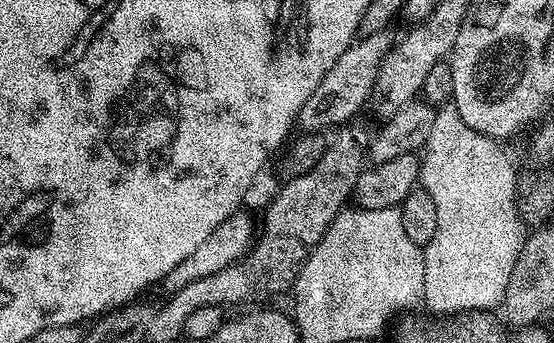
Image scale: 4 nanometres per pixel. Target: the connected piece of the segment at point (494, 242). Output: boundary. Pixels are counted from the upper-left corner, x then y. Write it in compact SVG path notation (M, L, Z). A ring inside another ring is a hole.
M453 101L439 105L439 108L435 111L431 133L426 139L419 163L420 186L428 190L428 194L431 195L432 202L435 203L437 210L436 231L432 236L432 240L423 248L425 268L422 302L423 305L426 304L428 306L427 311L429 313L443 316L467 311L491 311L501 307L504 293L508 290L509 275L512 274L516 259L520 256L520 250L523 249L526 228L517 209L518 173L516 174L511 160L502 152L497 144L499 143L493 137L482 135L479 131L468 126L468 124L464 122L463 116L456 110L456 104Z

